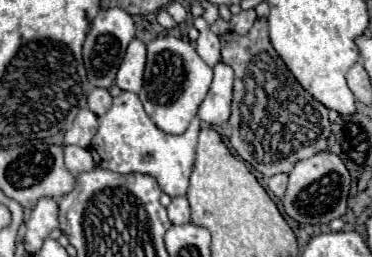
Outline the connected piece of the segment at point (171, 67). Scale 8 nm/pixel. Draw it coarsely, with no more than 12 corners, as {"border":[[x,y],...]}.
{"border":[[187,40],[147,44],[139,98],[159,130],[183,134],[213,70]]}

